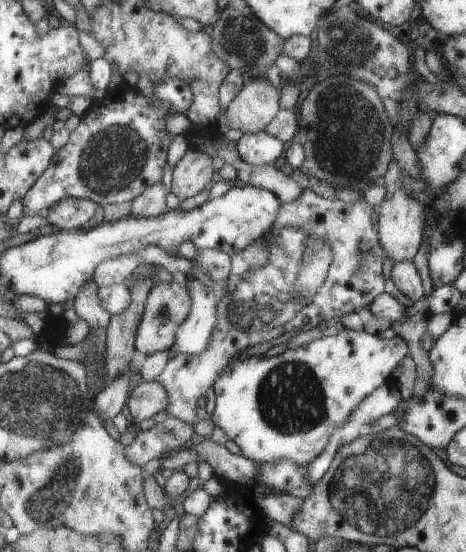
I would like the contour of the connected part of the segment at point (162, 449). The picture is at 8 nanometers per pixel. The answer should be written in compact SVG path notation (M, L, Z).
M169 416L150 430L136 434L133 442L125 446L125 455L132 464L143 467L170 450L185 448L186 442L193 436L192 423Z

